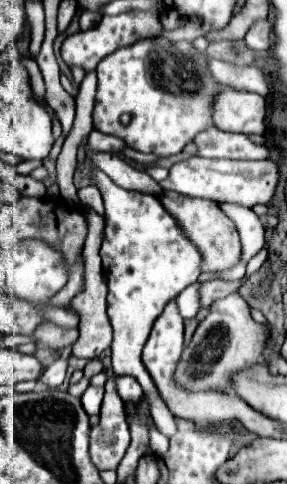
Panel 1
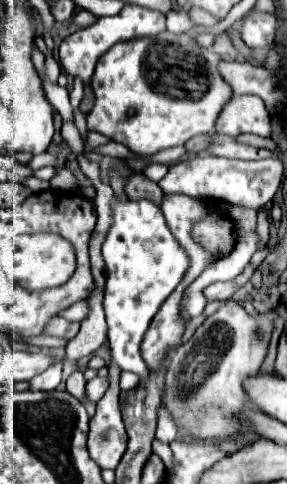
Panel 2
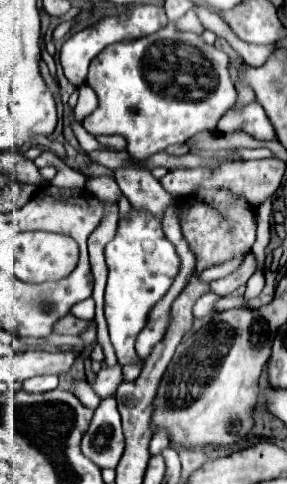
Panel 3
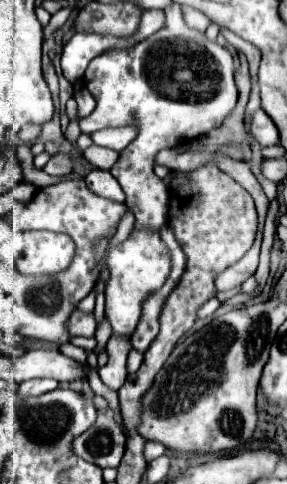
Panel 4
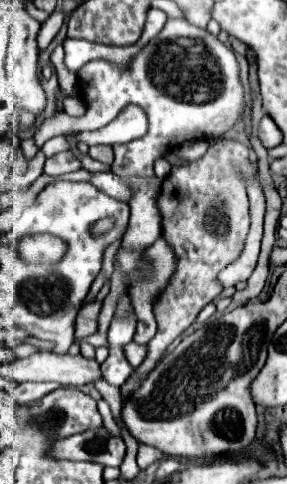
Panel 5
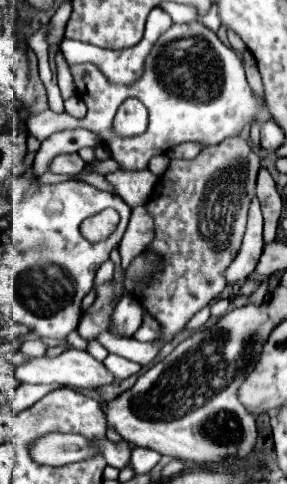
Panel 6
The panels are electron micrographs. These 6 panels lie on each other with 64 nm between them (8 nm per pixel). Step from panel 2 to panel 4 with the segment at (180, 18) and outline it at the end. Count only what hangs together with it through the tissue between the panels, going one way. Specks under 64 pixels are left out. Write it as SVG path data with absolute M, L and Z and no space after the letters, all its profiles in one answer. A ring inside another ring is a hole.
M184 6L182 10L184 10L184 18L186 18L186 22L188 22L192 28L196 28L196 30L200 30L200 32L204 32L204 30L208 28L210 18L208 18L206 14L202 14L200 10L190 8L190 6Z

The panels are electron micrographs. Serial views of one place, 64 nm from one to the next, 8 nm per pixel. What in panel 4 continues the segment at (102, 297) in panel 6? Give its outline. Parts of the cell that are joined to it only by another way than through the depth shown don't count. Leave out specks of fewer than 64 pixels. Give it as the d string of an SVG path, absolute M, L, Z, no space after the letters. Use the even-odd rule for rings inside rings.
M82 310L72 312L72 316L68 320L68 330L72 336L94 336L94 330L96 330L94 314L82 312Z

